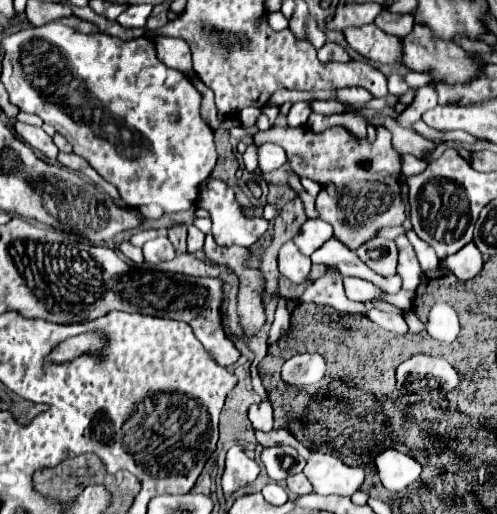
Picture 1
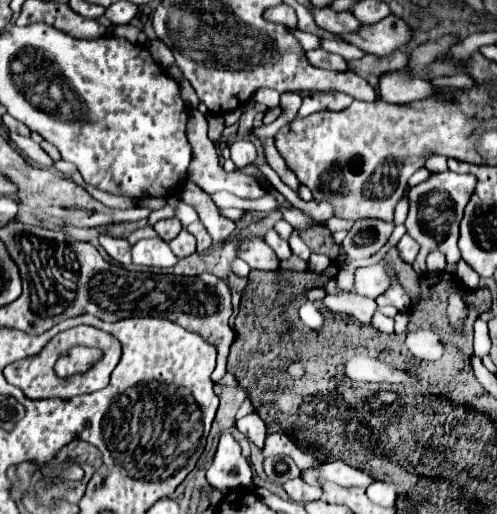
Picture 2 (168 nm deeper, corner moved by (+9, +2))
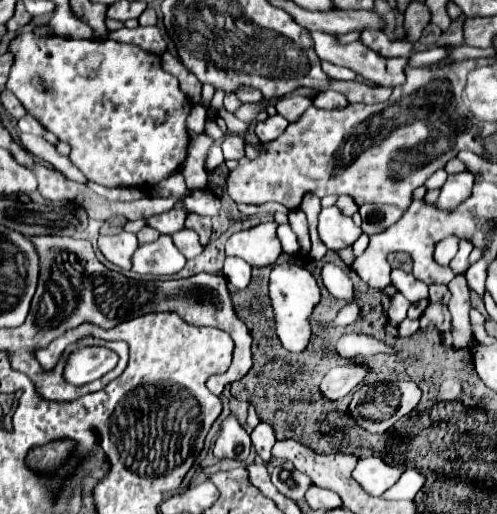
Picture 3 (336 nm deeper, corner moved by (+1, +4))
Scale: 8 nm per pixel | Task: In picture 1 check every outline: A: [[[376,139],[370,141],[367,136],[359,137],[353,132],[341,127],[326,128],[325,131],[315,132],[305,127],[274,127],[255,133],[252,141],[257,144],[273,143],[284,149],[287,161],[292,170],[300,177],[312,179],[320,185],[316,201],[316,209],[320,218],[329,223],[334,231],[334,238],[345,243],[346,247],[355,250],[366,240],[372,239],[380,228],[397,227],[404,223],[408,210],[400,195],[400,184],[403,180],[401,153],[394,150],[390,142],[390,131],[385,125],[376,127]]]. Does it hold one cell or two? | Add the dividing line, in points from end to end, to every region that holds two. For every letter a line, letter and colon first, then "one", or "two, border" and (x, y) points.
A: one

